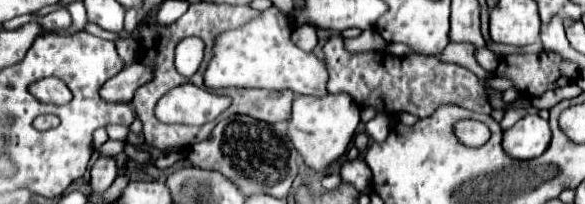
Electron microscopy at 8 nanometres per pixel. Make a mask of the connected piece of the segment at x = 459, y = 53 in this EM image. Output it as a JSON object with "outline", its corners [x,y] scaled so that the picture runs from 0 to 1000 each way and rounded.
{"outline":[[[771,216],[757,245],[757,265],[747,275],[754,304],[774,304],[774,314],[785,314],[798,343],[805,343],[812,373],[819,382],[832,382],[832,373],[843,373],[839,353],[829,353],[815,294],[812,294],[812,235],[809,216]]]}

